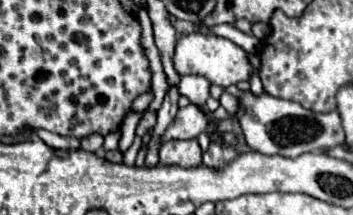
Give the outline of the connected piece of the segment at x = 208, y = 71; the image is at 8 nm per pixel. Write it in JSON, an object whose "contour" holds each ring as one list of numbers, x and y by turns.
{"contour":[[202,32,178,36,172,62,174,62,174,68,178,74,200,74,200,76,208,78,212,84,222,86,222,88,236,84,240,80,248,80,250,72,252,72,252,68,246,60,246,52,240,46,236,46,234,42,230,42,226,38,218,38,218,36,202,34]]}

